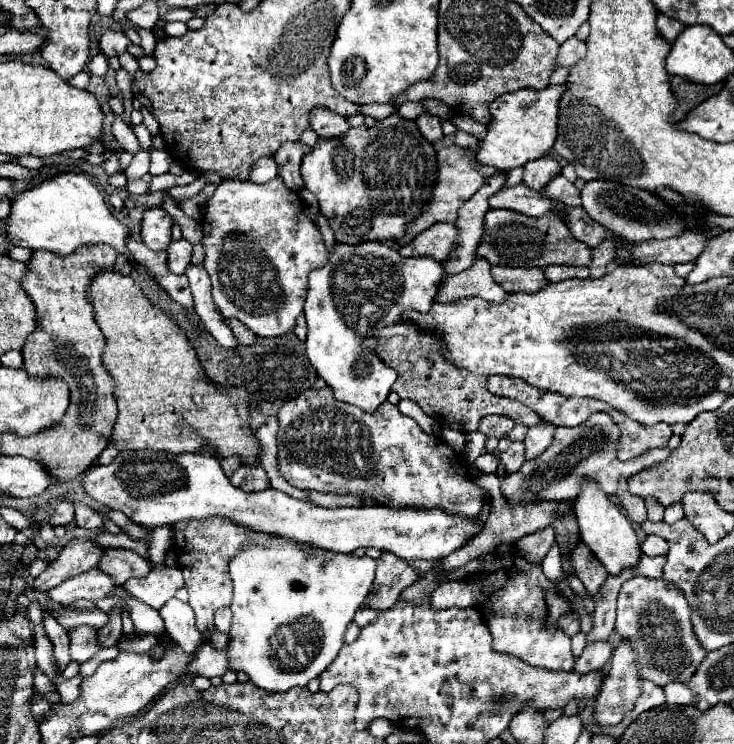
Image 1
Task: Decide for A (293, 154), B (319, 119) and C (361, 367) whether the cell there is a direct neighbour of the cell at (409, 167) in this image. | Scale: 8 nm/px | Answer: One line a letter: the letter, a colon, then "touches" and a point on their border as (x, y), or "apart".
A: touches (300, 167)
B: touches (335, 136)
C: touches (363, 241)

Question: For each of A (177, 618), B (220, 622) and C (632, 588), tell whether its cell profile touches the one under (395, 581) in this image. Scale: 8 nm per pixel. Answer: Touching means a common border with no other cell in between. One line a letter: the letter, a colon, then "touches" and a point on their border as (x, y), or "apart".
A: apart
B: apart
C: apart

